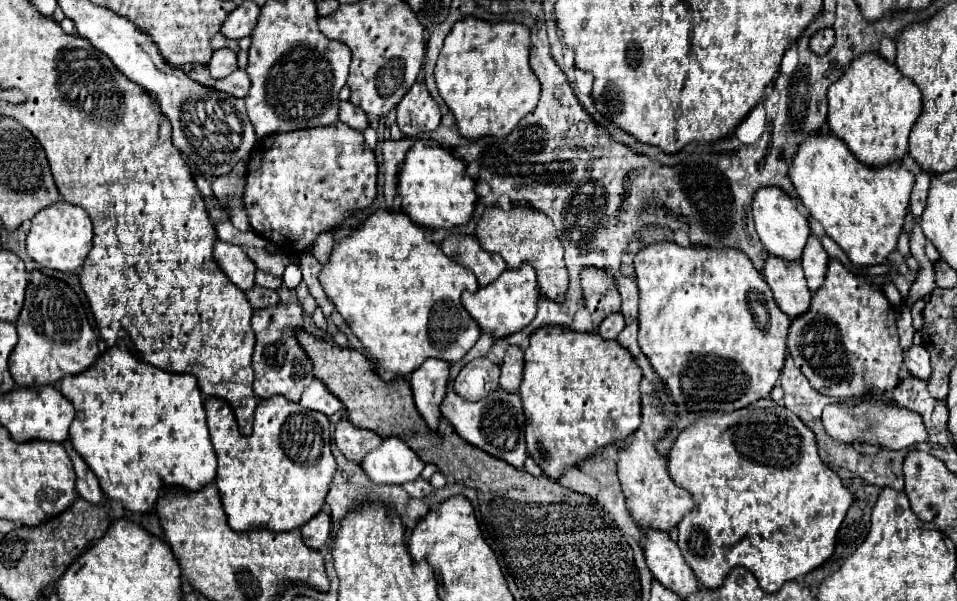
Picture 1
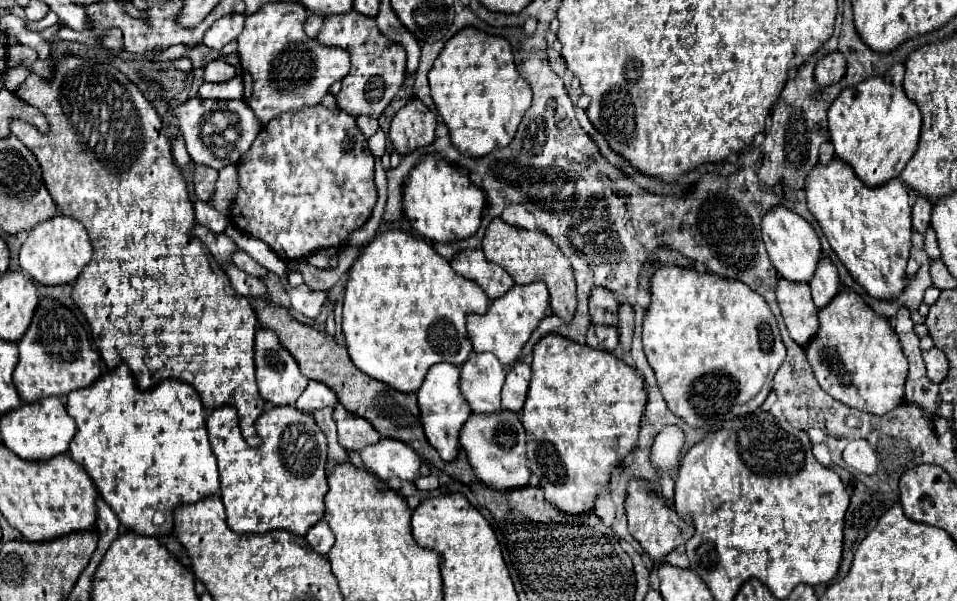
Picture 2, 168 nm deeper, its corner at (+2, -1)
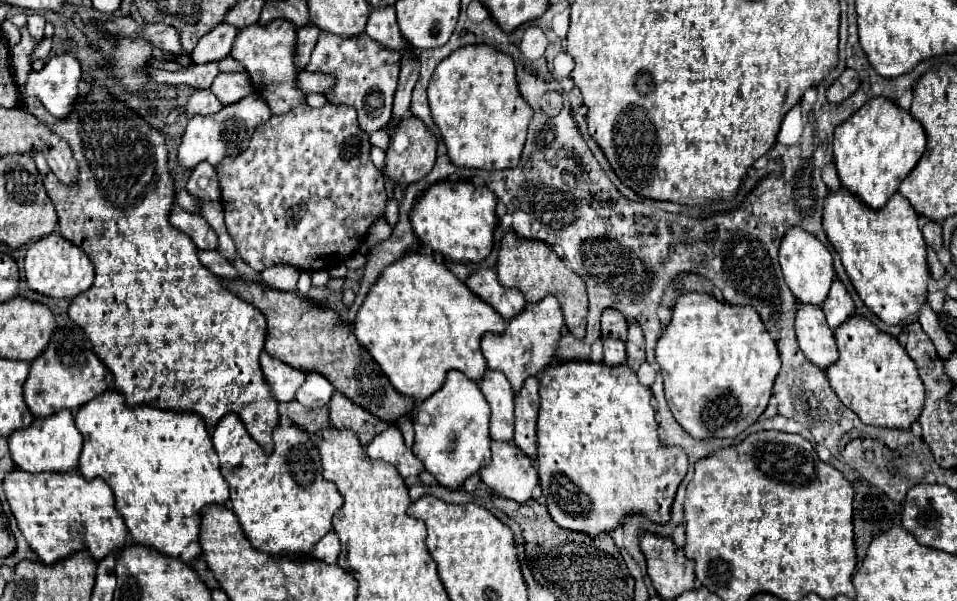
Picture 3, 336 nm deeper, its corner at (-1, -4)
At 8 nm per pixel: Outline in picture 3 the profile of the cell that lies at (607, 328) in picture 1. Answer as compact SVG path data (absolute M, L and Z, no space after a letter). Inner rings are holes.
M603 338L605 344L605 354L603 354L603 364L605 366L621 366L627 362L627 352L625 344L615 338Z

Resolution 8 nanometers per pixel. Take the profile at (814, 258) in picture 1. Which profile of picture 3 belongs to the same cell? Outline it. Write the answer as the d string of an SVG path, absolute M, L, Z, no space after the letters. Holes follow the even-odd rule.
M835 280L831 286L831 292L823 304L823 312L827 316L827 324L829 328L835 332L847 318L851 318L855 314L855 304L853 298L849 296L849 292L845 290L845 286Z

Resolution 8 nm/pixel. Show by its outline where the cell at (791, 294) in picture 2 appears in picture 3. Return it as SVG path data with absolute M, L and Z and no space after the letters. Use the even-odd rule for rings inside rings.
M797 304L797 318L795 318L795 332L799 346L807 360L821 370L827 370L829 364L837 362L837 344L835 334L825 324L825 314L819 306L811 304Z

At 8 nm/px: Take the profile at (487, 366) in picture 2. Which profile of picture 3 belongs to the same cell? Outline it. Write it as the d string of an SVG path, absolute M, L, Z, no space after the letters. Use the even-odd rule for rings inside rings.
M487 370L485 378L479 382L479 388L491 406L491 438L499 442L511 442L515 432L515 392L511 390L509 380L501 372Z

